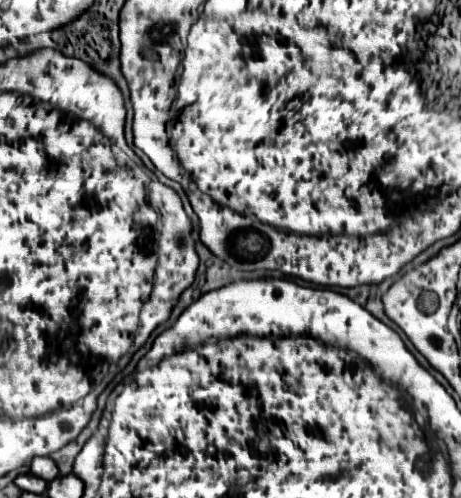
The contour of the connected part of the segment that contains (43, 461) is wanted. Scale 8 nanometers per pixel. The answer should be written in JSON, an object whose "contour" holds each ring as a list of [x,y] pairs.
{"contour":[[[48,456],[34,458],[32,460],[32,474],[42,478],[42,480],[46,480],[46,482],[50,482],[50,480],[54,480],[58,476],[58,468],[56,468],[56,464]]]}

